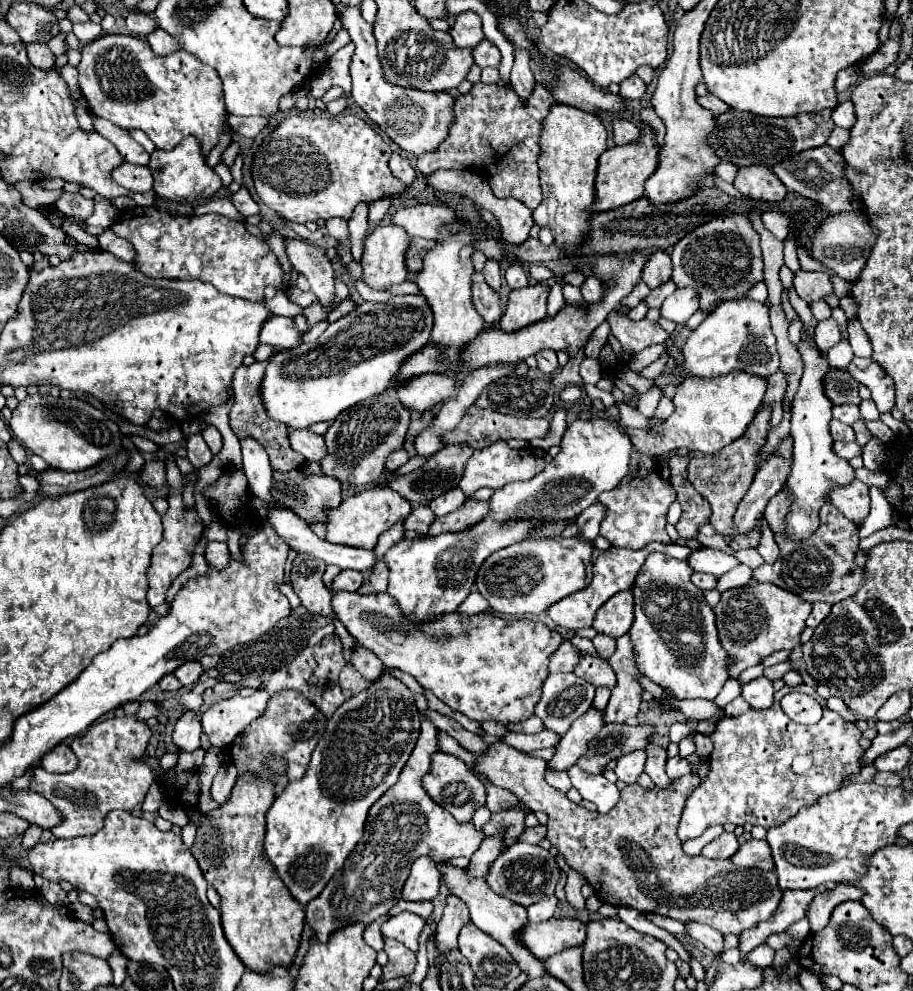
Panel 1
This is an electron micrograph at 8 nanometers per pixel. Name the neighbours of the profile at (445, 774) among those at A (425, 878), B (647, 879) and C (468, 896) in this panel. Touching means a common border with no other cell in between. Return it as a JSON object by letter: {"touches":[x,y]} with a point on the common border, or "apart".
{"A":"apart","B":{"touches":[462,760]},"C":"apart"}

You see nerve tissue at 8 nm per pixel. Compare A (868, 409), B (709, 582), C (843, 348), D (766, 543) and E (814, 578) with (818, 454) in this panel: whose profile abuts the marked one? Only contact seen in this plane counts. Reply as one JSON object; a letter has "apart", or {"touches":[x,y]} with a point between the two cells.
{"A":"apart","B":"apart","C":{"touches":[827,360]},"D":"apart","E":{"touches":[788,490]}}

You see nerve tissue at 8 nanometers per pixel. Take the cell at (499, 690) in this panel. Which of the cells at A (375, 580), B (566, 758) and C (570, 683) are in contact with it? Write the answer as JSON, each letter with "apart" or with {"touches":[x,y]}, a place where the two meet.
{"A":{"touches":[370,593]},"B":"apart","C":{"touches":[541,693]}}

